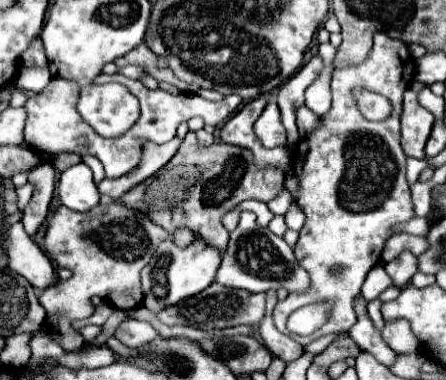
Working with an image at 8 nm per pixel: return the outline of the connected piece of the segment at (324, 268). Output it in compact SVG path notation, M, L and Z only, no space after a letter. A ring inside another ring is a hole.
M384 32L374 34L374 46L368 54L368 58L356 66L346 66L340 70L334 70L332 76L332 108L320 118L320 128L316 128L310 136L300 140L300 144L294 150L294 172L300 182L300 192L296 198L296 204L306 214L306 222L300 230L300 238L294 246L294 256L298 264L308 272L310 286L302 294L290 294L284 302L278 302L274 308L274 324L276 328L294 338L298 344L306 346L320 336L326 334L338 334L348 332L352 324L356 322L356 314L352 310L352 302L356 294L360 294L362 282L366 274L380 262L382 248L386 240L390 238L392 226L406 222L414 218L412 202L410 202L410 188L406 182L406 154L400 146L400 114L402 114L403 94L414 81L415 61L410 56L408 46L398 39L391 38ZM354 90L370 90L376 94L386 96L394 110L388 120L382 122L370 122L364 120L362 112L358 110ZM314 302L332 302L332 314L328 324L322 326L322 330L314 332L312 336L296 336L288 332L286 320L288 316L304 304Z

